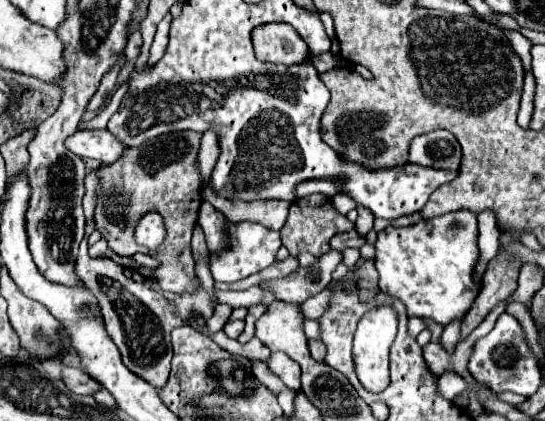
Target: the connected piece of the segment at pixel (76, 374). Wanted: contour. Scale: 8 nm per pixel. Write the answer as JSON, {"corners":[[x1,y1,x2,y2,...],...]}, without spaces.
{"corners":[[74,367,62,369,62,381,76,395,92,395,96,389,100,389,100,385,96,385,96,381,88,377,88,373,84,373,82,369,74,369]]}

